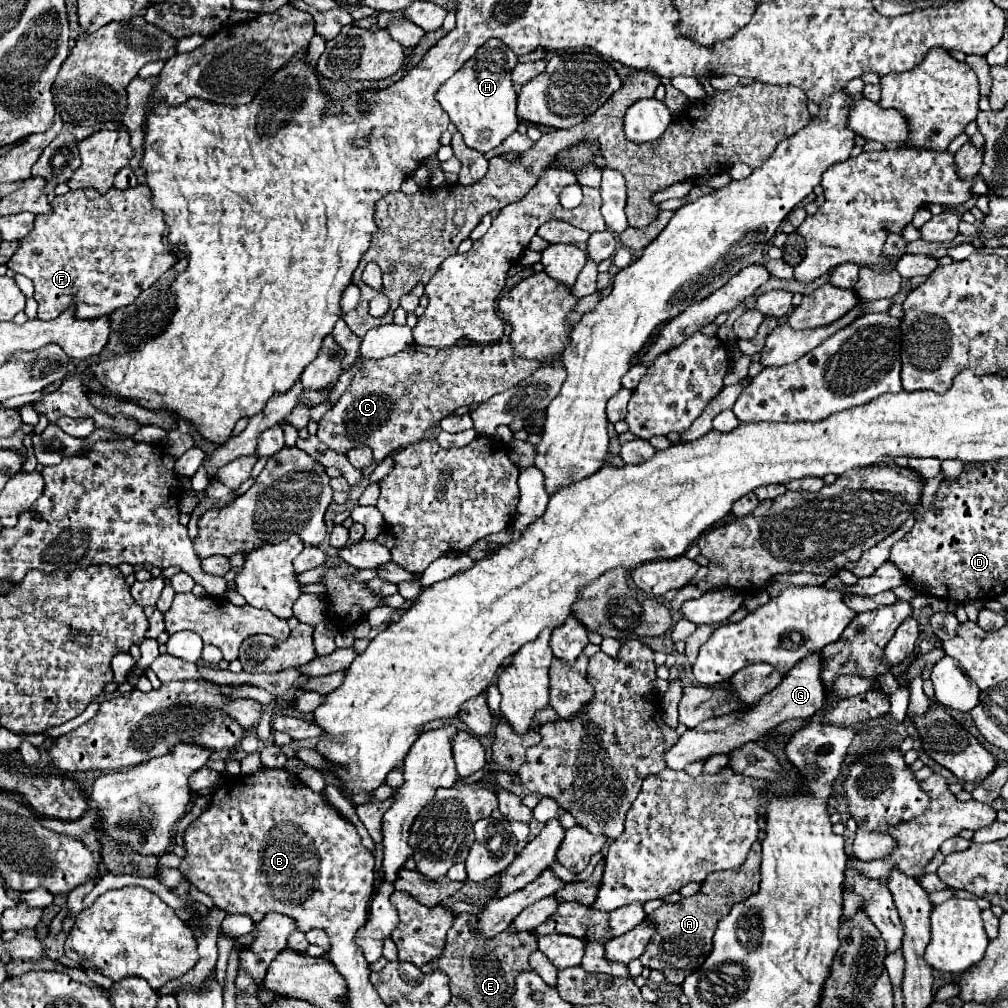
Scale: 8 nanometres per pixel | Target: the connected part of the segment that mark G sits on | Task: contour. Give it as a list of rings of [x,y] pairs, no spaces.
[[[811,654],[811,658],[807,658],[805,662],[799,662],[799,666],[789,670],[785,674],[783,682],[775,690],[771,690],[771,694],[765,694],[765,698],[759,702],[759,706],[753,706],[751,710],[739,714],[739,718],[737,718],[737,714],[729,714],[729,716],[721,716],[721,718],[703,722],[701,730],[697,730],[697,728],[687,730],[683,736],[679,736],[677,744],[667,752],[667,756],[665,756],[667,766],[671,770],[683,770],[689,762],[705,760],[713,754],[727,754],[727,752],[743,746],[745,742],[759,740],[787,720],[813,716],[815,712],[819,712],[823,708],[823,702],[825,702],[823,682],[819,682],[819,670],[821,670],[819,654]]]

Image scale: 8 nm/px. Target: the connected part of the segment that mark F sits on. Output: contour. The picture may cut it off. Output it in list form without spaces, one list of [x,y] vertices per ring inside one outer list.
[[[111,188],[107,194],[99,194],[97,190],[69,190],[67,194],[63,196],[55,196],[51,202],[51,212],[49,214],[37,214],[35,216],[35,226],[31,230],[31,234],[27,234],[27,238],[23,238],[19,242],[19,248],[17,252],[13,254],[13,258],[7,262],[9,270],[17,272],[17,274],[23,274],[27,278],[33,280],[33,286],[35,286],[35,292],[33,292],[33,298],[37,300],[39,304],[39,314],[37,318],[39,320],[53,320],[61,314],[61,306],[63,308],[75,308],[77,310],[77,318],[97,318],[97,316],[109,316],[111,312],[115,312],[117,308],[123,308],[123,306],[129,306],[143,290],[147,290],[153,282],[157,282],[173,264],[175,264],[175,256],[169,252],[169,248],[165,246],[163,242],[163,230],[165,230],[165,220],[163,220],[163,212],[159,208],[153,206],[153,202],[149,198],[139,198],[139,200],[133,200],[131,202],[131,190],[117,190],[117,188]]]

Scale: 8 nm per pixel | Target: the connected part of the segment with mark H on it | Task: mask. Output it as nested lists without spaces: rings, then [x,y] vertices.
[[[497,38],[485,42],[477,54],[467,60],[461,70],[457,70],[437,94],[437,102],[447,112],[449,120],[463,134],[463,142],[477,150],[489,152],[497,148],[509,134],[513,134],[519,126],[519,118],[515,114],[517,94],[511,82],[511,70],[515,68],[515,54]]]

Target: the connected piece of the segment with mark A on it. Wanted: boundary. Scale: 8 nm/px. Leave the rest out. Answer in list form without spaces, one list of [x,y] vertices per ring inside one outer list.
[[[757,840],[749,850],[747,860],[739,868],[709,874],[697,894],[683,898],[679,904],[665,904],[657,908],[653,914],[647,914],[645,920],[655,928],[655,934],[639,958],[641,964],[649,970],[663,972],[669,984],[681,984],[693,970],[699,970],[699,966],[711,954],[713,934],[717,930],[719,918],[731,912],[735,902],[745,902],[751,894],[759,890],[759,864],[761,842]]]

